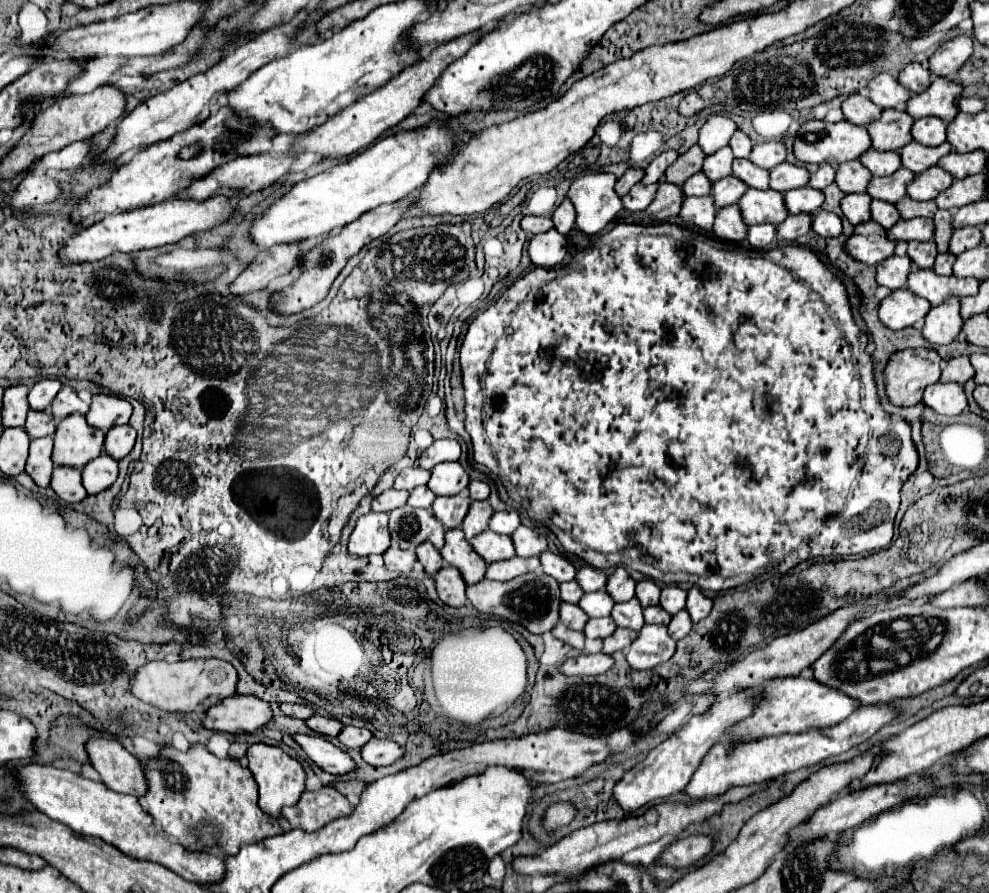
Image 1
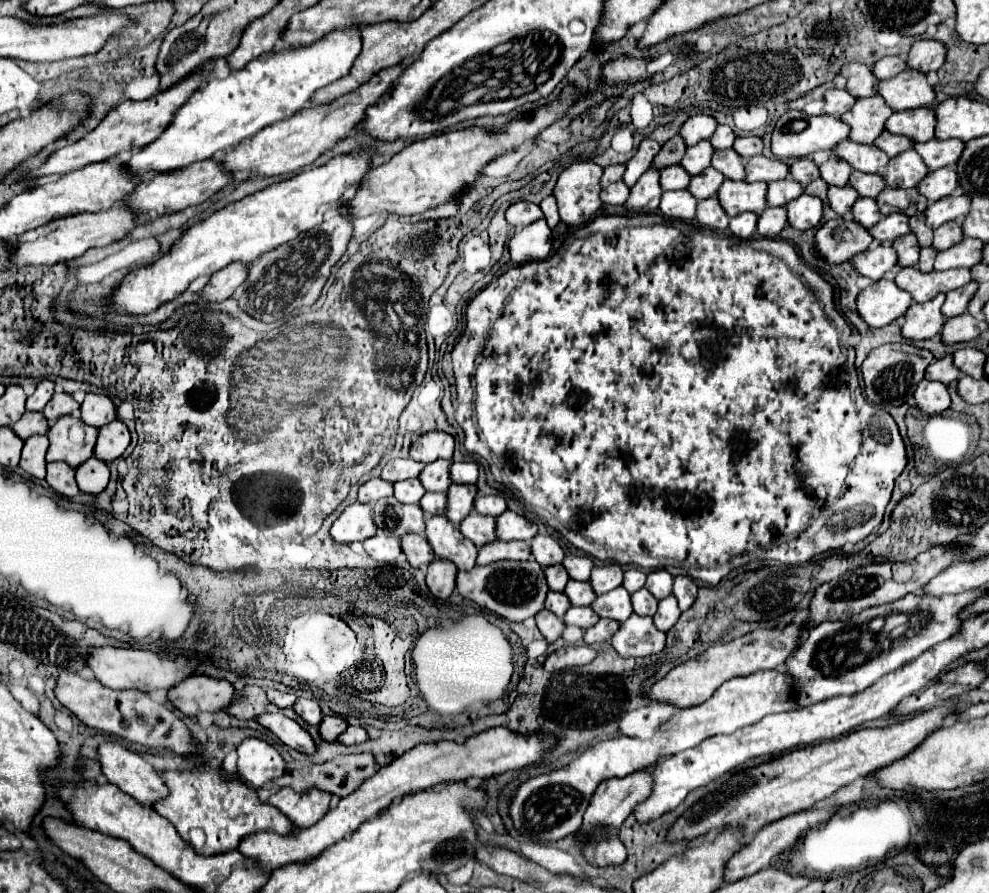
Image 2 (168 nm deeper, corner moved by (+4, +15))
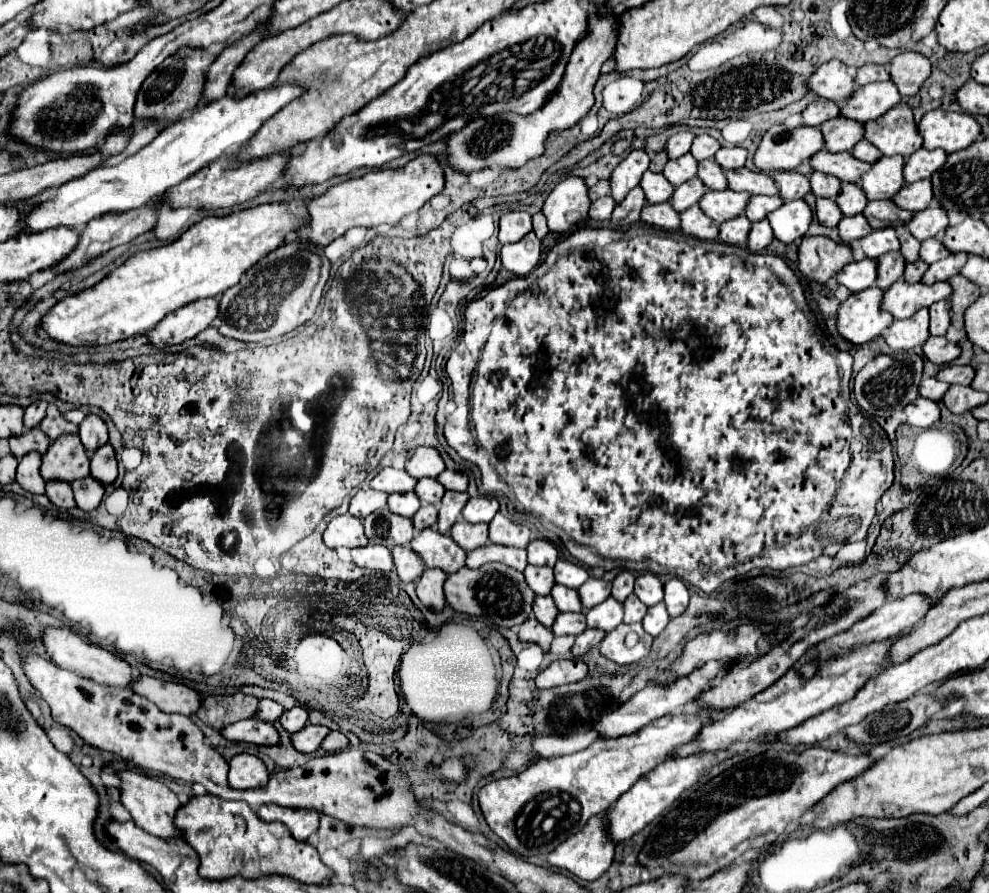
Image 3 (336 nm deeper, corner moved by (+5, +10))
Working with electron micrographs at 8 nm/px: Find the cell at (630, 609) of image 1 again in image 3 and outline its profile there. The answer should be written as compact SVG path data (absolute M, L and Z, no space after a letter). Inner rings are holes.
M607 597L603 603L589 609L585 617L587 617L587 627L611 631L615 629L615 625L623 621L623 605L619 605L619 601L615 601L613 597Z

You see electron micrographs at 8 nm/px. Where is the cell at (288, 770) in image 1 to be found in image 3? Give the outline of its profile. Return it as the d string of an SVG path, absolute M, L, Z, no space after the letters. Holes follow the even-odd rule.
M239 753L229 761L227 779L231 789L257 789L269 781L269 773L261 759L249 753Z

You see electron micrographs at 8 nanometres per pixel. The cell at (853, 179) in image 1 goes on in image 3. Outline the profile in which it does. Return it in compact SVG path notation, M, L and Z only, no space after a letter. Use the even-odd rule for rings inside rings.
M813 173L811 175L811 193L815 197L837 197L841 189L841 181L837 177L827 177L825 173Z

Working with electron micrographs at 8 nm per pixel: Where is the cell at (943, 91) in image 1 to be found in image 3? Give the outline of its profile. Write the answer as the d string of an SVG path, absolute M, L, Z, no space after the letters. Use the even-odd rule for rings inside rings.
M891 81L869 83L857 87L845 105L841 105L841 117L853 121L871 121L875 117L881 117L887 109L891 109L891 105L897 105L899 101L899 91L895 85L891 85Z

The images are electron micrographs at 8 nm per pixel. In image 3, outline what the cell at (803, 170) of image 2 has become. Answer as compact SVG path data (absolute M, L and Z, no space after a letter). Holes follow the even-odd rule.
M779 171L771 177L779 187L779 195L783 201L801 199L805 193L809 193L809 179L797 171Z

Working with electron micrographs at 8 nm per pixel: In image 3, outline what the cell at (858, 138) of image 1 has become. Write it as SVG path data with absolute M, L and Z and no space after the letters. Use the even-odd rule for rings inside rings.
M773 125L761 139L753 163L759 171L795 169L817 151L823 149L823 135L819 127L797 127L787 131L783 125ZM795 165L795 167L789 167Z

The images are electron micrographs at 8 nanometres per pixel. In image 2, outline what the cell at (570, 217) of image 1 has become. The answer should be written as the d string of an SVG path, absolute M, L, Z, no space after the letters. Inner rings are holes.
M548 196L540 202L540 208L544 212L544 218L548 222L550 228L554 228L558 222L560 222L560 214L558 214L558 204L556 204L556 198L554 196Z

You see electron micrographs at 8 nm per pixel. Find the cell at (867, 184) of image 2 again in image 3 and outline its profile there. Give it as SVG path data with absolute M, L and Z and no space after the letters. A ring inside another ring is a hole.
M853 183L843 185L841 193L837 195L835 201L837 201L837 205L845 217L853 217L853 215L861 213L867 205L867 197L863 197L863 193L859 193L859 187Z

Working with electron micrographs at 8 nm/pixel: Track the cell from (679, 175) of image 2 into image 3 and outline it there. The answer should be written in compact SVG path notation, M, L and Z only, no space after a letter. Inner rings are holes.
M651 171L643 173L639 187L643 189L647 203L651 203L651 205L669 201L671 191L673 191L673 187L667 185L667 179L661 173L651 173Z

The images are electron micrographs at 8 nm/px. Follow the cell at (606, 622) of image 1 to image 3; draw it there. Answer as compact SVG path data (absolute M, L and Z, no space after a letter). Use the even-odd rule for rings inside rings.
M559 613L551 625L551 631L555 635L579 635L583 629L587 629L583 613Z

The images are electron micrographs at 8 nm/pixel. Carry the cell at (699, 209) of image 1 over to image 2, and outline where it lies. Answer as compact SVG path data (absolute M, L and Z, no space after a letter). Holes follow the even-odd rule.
M668 190L662 196L660 212L676 220L692 220L696 216L698 200L688 190Z

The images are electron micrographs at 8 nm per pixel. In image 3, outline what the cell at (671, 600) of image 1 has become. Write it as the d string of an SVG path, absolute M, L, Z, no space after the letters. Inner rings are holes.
M639 573L635 579L635 591L633 591L647 607L653 607L663 601L663 583L653 573Z

